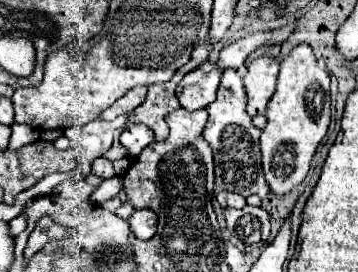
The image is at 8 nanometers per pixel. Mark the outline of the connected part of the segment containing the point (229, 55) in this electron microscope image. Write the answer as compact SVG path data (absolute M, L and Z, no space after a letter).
M296 20L284 24L282 28L276 28L272 32L258 32L258 34L248 34L240 40L234 40L232 44L226 44L222 50L220 50L220 58L216 62L216 66L220 70L226 70L226 68L240 68L246 58L258 50L260 46L274 46L274 44L282 44L292 32L296 30Z

